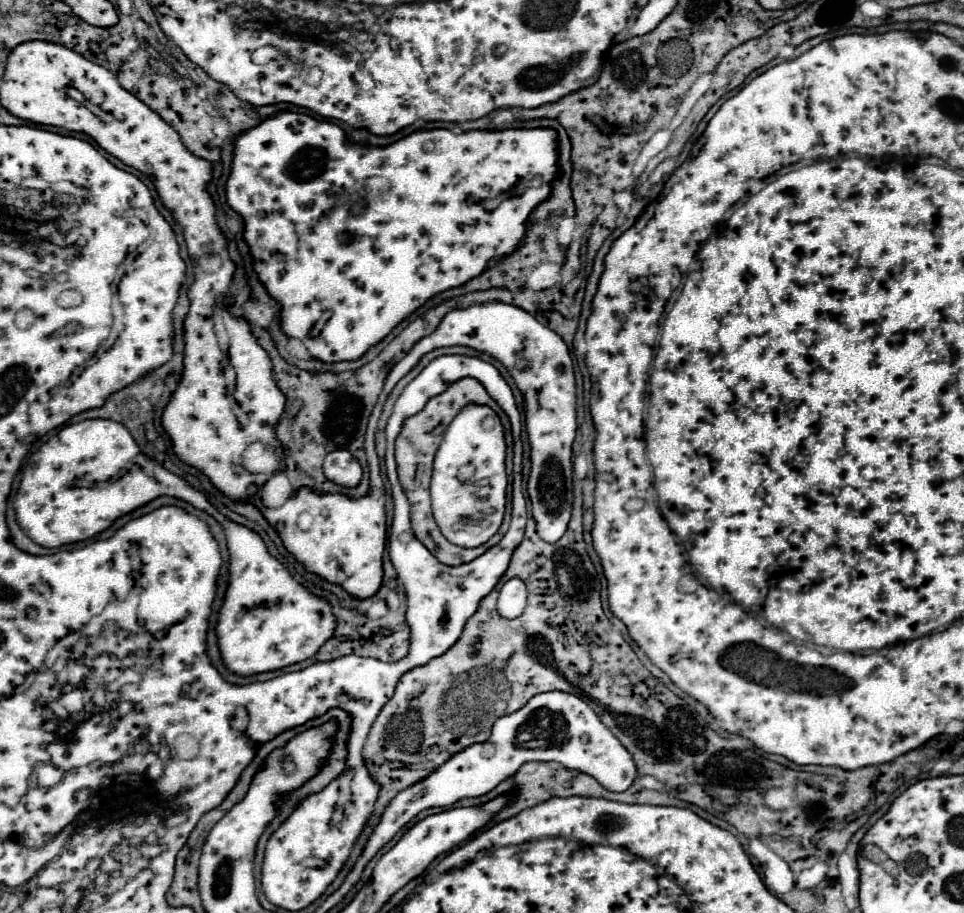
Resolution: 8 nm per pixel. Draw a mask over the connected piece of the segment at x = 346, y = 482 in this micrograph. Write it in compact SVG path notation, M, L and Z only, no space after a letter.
M334 450L324 460L324 474L336 484L352 488L360 482L362 468L348 450Z

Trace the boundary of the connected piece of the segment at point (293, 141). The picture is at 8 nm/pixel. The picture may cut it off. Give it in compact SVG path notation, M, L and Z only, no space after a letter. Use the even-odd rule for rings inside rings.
M280 112L280 116L272 116L272 120L264 120L260 128L252 128L252 132L244 132L240 140L234 144L234 162L232 174L226 184L228 204L240 212L246 220L244 238L254 254L254 268L268 288L270 296L282 304L282 330L290 338L300 338L308 352L314 358L324 362L340 362L340 360L358 360L370 346L378 344L398 322L410 316L418 306L430 300L434 294L444 292L448 288L456 288L468 282L472 276L478 276L488 268L492 258L504 256L504 252L512 252L516 244L520 244L520 236L524 234L524 220L532 212L532 208L546 198L544 180L552 180L558 176L556 168L556 132L548 128L534 128L534 130L468 130L462 134L454 134L450 130L424 130L414 132L386 148L372 148L372 146L351 143L341 128L326 120L314 120L308 114L294 114L294 112ZM540 178L538 188L526 188L524 194L508 196L508 206L500 204L494 210L486 210L482 200L496 198L504 192L514 192L520 180Z

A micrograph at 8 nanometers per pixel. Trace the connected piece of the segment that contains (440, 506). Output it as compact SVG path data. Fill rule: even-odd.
M470 404L460 410L460 414L452 420L452 424L446 428L444 440L436 452L433 469L432 484L432 513L440 532L456 546L480 546L486 540L490 540L504 516L506 508L506 442L504 442L504 430L496 416L496 412L488 406L476 406ZM484 418L494 418L494 426L490 430L484 430L482 422ZM462 464L474 464L476 472L470 482L460 484L456 478L456 472Z

